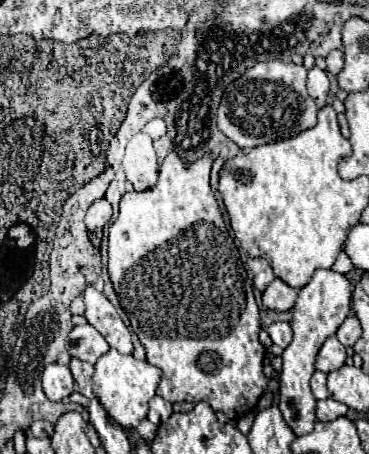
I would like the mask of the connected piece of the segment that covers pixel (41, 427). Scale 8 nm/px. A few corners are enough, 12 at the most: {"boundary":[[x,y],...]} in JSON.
{"boundary":[[45,420],[33,422],[28,434],[37,438],[51,436],[54,426]]}

